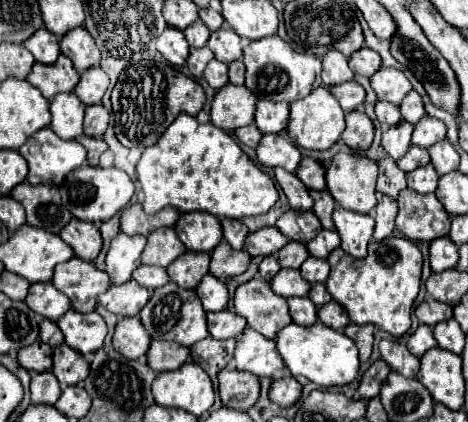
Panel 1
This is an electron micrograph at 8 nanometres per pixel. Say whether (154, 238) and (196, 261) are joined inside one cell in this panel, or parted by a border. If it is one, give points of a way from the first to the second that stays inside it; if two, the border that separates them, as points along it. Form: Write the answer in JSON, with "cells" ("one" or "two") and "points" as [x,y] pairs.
{"cells":"two","points":[[166,269],[167,266],[171,265],[171,262],[173,262],[173,260],[176,260],[179,256],[181,256],[181,254],[184,254],[187,251]]}

